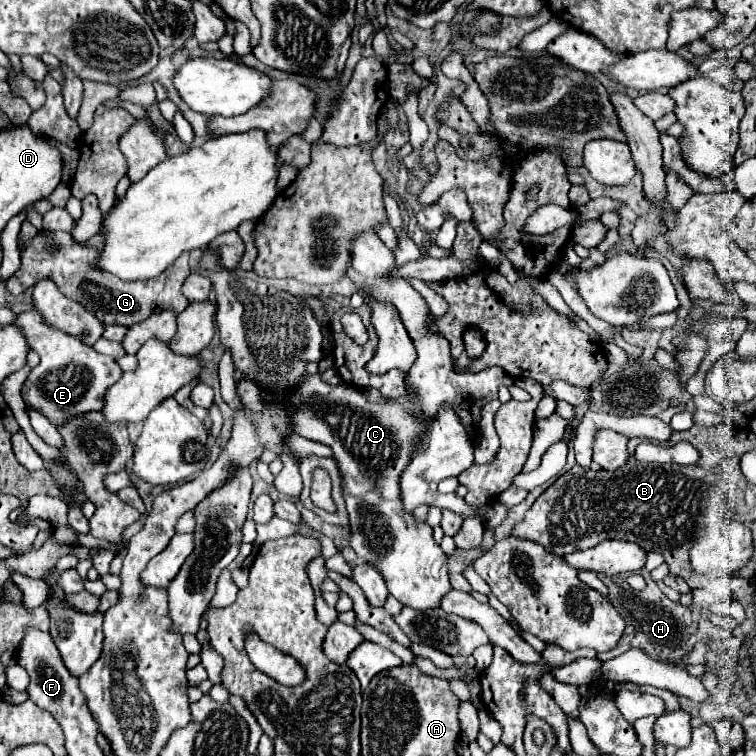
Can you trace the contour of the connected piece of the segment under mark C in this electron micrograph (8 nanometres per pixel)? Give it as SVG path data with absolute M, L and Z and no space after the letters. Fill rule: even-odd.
M361 232L357 236L353 236L351 240L351 264L347 266L347 276L355 282L361 284L363 288L367 288L367 296L375 298L379 302L389 302L393 304L399 314L401 320L409 332L409 336L415 342L417 348L417 360L413 362L407 382L413 388L411 396L399 396L399 398L389 398L389 400L379 400L377 404L369 402L365 398L365 394L357 388L345 386L343 382L337 386L331 386L327 382L321 380L321 372L325 370L325 364L321 362L321 368L317 374L305 374L303 380L297 384L295 390L287 390L287 408L289 408L289 422L291 422L291 430L307 440L315 440L321 442L325 446L329 446L333 450L333 458L339 464L339 472L343 476L343 498L347 504L347 512L349 512L349 530L351 530L351 548L355 550L355 554L359 558L363 558L365 562L373 564L375 568L379 568L387 590L391 596L395 596L403 606L411 606L411 608L419 608L419 610L427 610L427 608L437 608L439 600L443 598L443 594L447 590L451 590L451 582L449 582L449 568L447 568L447 556L443 554L443 550L439 548L439 544L433 540L433 530L427 522L417 522L415 516L411 512L403 512L403 502L399 500L399 476L403 474L403 468L407 468L407 464L413 458L415 452L415 444L421 442L429 428L431 422L435 420L437 412L441 406L451 406L457 416L459 422L467 428L467 434L473 440L479 438L479 420L481 420L481 408L497 398L497 390L499 386L509 386L511 378L507 376L507 372L503 372L503 368L487 368L481 370L477 374L467 372L467 376L461 376L453 370L451 364L451 354L449 354L449 342L437 334L431 332L429 328L429 306L423 300L423 296L405 280L393 280L387 276L389 268L395 266L395 258L393 252L377 238L377 234L373 232ZM407 402L415 402L413 410L403 408Z

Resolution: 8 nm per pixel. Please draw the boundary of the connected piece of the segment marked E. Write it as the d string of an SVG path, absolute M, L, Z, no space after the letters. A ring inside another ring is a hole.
M29 310L17 314L11 322L23 332L29 346L41 356L41 362L29 372L27 380L21 386L21 396L25 404L45 414L57 428L59 424L63 424L63 420L69 420L71 416L103 410L101 398L105 390L121 378L121 368L117 366L117 362L95 352L91 346L85 346L81 340L75 340L75 336L67 336L61 330L45 326L39 318L41 316L35 310Z

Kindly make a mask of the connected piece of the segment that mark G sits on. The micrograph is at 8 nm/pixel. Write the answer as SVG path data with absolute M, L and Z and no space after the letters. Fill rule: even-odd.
M37 232L37 236L29 242L21 242L21 268L9 278L7 290L13 296L19 296L33 284L37 284L43 278L51 278L59 290L83 304L89 312L93 312L103 324L121 324L121 326L133 326L143 322L147 316L159 310L173 310L183 312L187 308L187 298L181 294L181 286L185 278L189 276L189 252L183 252L161 276L151 280L139 280L139 282L125 282L119 280L113 274L101 272L93 266L93 260L97 256L97 250L85 244L77 244L69 232ZM47 246L57 246L57 252L49 252Z

